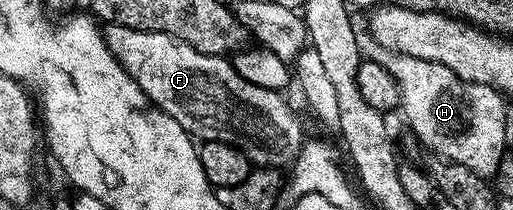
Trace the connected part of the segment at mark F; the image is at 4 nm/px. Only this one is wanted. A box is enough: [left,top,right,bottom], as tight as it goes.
[103,23,301,168]

